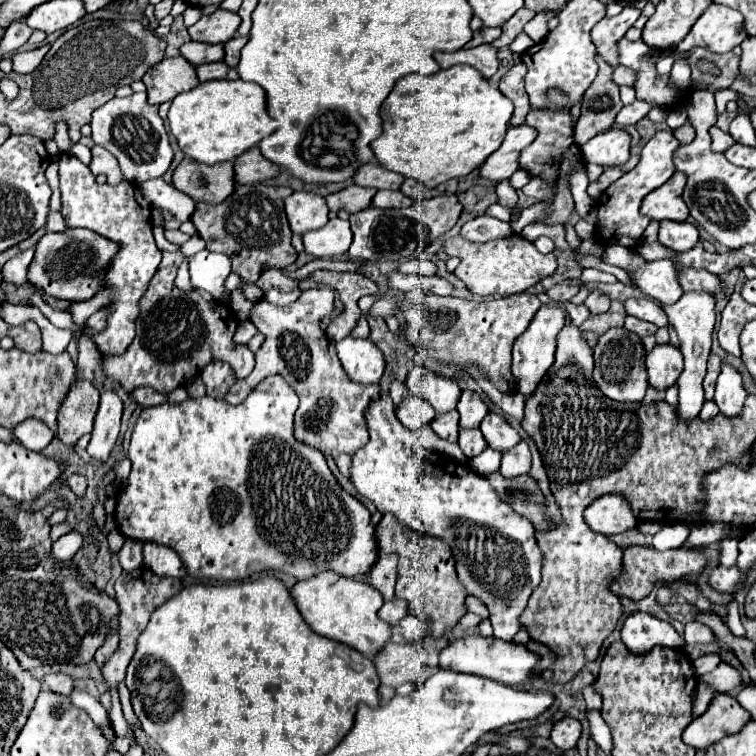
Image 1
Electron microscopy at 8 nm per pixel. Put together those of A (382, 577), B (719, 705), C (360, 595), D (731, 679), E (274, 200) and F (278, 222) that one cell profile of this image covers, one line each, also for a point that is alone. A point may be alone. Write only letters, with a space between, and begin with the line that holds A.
A
B
C
D
E F

